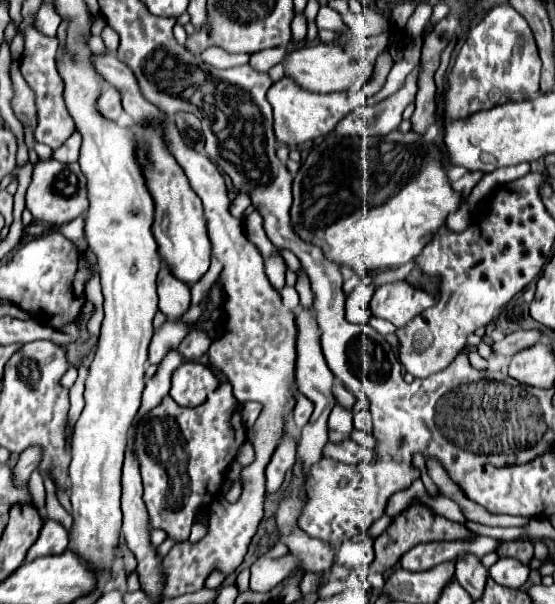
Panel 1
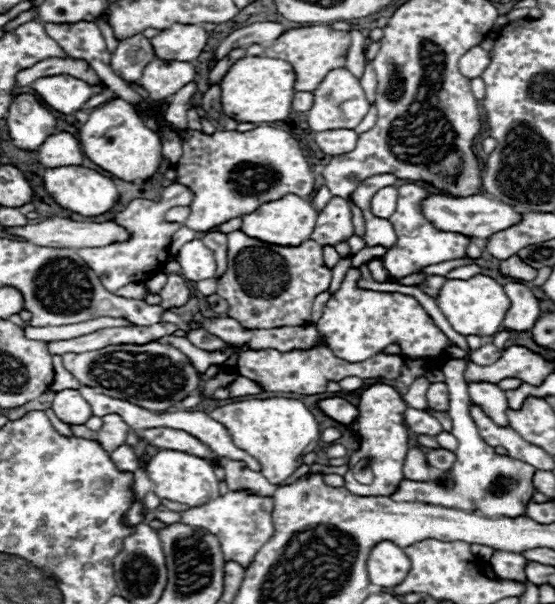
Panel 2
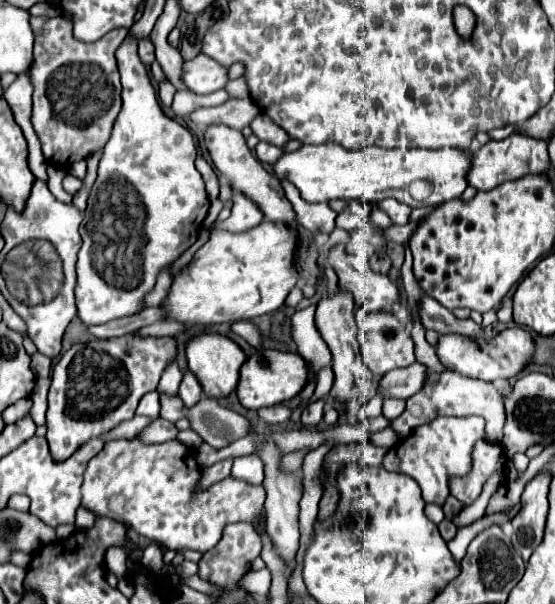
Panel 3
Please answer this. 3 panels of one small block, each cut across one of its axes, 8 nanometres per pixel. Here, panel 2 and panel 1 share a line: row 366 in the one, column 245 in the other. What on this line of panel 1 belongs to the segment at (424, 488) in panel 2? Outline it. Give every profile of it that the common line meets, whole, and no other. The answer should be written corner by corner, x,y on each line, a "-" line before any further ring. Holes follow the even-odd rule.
244,442
244,446
240,446
240,450
236,454
236,462
240,466
248,466
252,460
254,460
254,448
250,442

